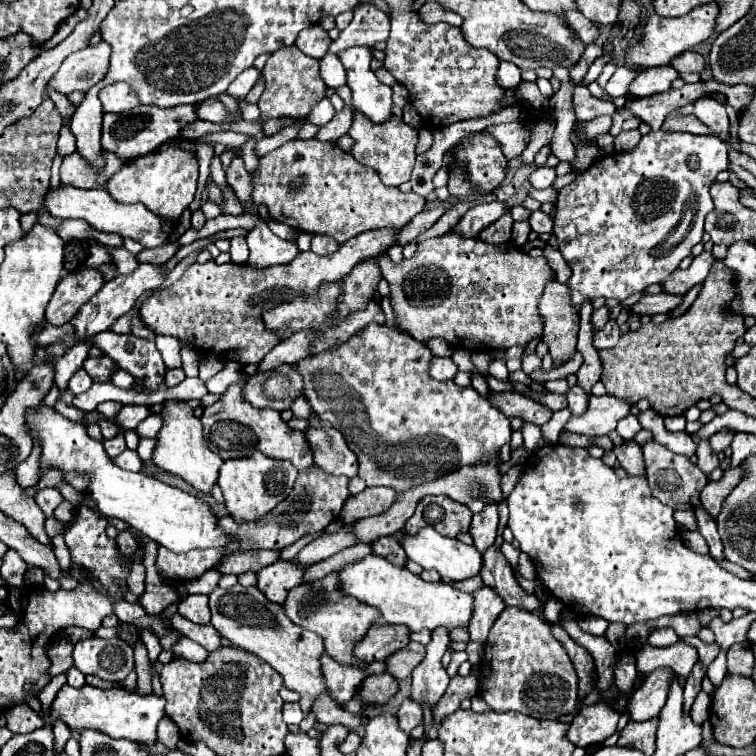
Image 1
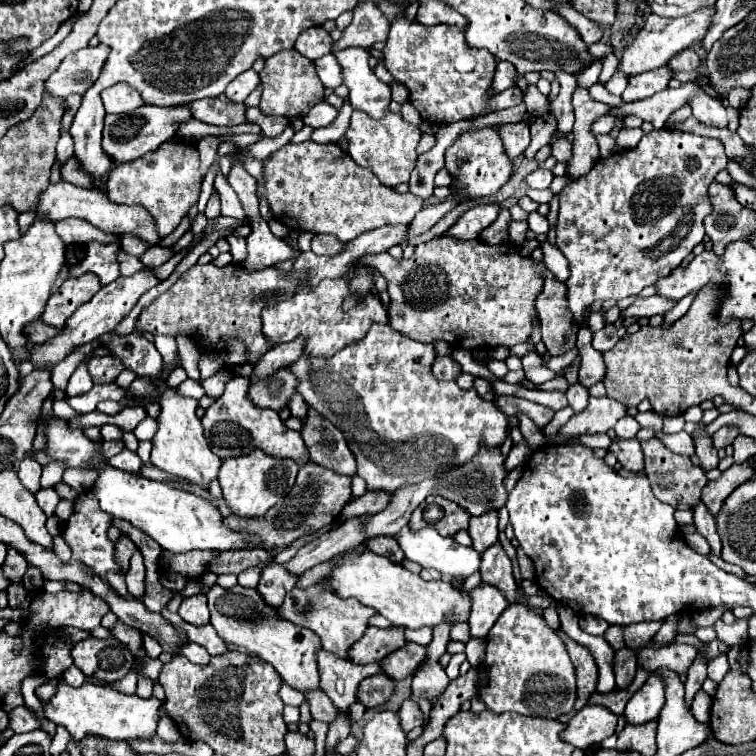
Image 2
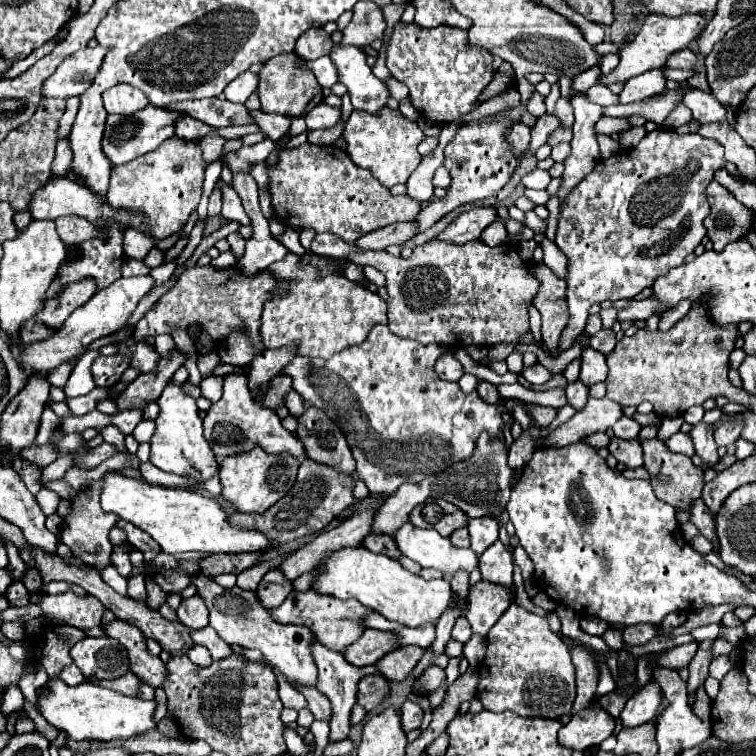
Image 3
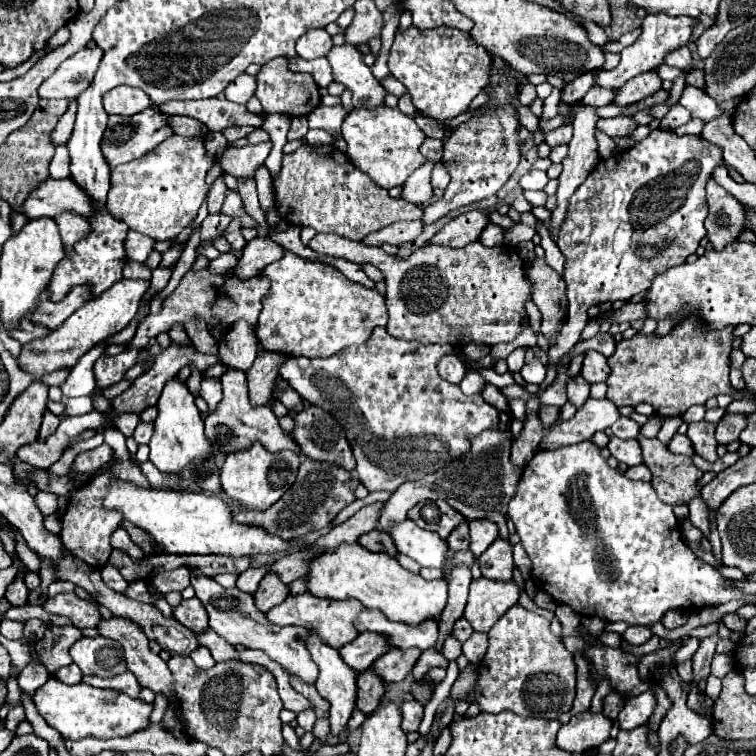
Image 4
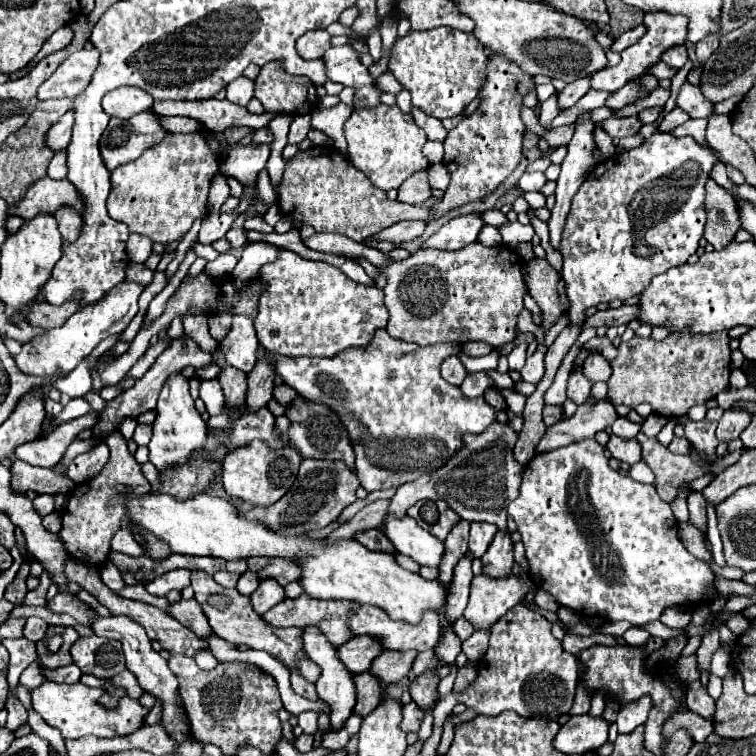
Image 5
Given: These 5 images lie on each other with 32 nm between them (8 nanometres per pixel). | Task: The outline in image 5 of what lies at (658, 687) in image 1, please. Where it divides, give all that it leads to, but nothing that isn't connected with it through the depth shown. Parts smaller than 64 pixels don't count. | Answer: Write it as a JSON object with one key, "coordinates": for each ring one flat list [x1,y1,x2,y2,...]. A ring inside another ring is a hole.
{"coordinates":[[648,696,642,698,642,700,636,702,636,704,622,706,620,712,618,712,618,718,616,718,618,732,620,732,620,734,628,734,628,732,632,732,634,728,642,726,644,720,648,718,650,708,652,708,652,702,648,700]]}

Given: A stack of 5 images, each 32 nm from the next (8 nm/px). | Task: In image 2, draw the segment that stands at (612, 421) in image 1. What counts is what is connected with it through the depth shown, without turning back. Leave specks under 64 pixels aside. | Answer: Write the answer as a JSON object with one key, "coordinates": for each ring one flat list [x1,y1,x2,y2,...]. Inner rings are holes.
{"coordinates":[[590,398,586,410,574,414,556,434,554,444,566,444,570,438,582,434,600,434,614,428,614,424,626,414,626,406,612,398]]}

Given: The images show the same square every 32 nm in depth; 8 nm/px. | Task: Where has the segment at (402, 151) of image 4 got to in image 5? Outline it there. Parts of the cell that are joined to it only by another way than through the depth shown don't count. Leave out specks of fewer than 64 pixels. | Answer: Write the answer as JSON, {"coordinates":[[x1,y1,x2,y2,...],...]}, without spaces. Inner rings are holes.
{"coordinates":[[378,104,374,108,354,110,354,114,344,124,344,132,352,164,362,170,376,188,384,192,392,188,398,190,406,178,430,166,430,162,422,154,422,146,428,140,424,130,418,128,412,116,404,114,398,106]]}

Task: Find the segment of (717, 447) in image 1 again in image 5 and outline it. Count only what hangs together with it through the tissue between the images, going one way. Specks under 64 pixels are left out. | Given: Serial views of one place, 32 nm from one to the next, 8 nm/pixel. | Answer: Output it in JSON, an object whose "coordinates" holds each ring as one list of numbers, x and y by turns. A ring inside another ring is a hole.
{"coordinates":[[726,410,718,422,718,428,716,428,716,436,718,440,724,440,724,442,730,442,734,438,740,436,740,432,750,424,752,420,752,414,746,412,746,410]]}

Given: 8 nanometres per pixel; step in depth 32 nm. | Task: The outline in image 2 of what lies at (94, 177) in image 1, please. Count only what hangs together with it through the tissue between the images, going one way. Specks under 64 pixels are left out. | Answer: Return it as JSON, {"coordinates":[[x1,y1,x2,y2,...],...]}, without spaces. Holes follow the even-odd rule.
{"coordinates":[[72,158,70,162,66,162,62,166,62,180,68,180,76,186,84,186,84,188,92,188,90,176,84,174,84,170,80,170,80,164,76,164,76,158]]}

